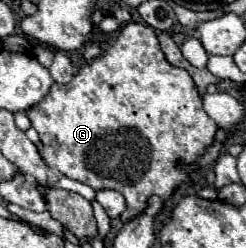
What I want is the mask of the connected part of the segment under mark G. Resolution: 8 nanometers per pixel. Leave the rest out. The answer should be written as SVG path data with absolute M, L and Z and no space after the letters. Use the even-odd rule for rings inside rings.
M127 22L121 30L119 30L119 36L115 40L115 44L101 56L101 58L95 58L87 64L83 64L79 68L79 72L73 76L73 80L69 84L53 84L49 94L39 102L35 104L31 110L27 110L27 116L31 120L31 126L39 132L39 138L41 138L41 144L43 149L41 155L47 165L53 168L57 168L61 174L65 174L67 178L73 178L73 180L79 180L83 184L89 184L93 190L101 190L101 188L113 188L113 190L119 190L123 192L125 200L127 200L127 208L125 212L121 214L121 220L127 222L131 218L135 218L143 208L145 208L145 202L151 194L157 194L161 198L169 198L177 186L181 186L183 182L183 174L185 170L191 170L193 168L193 162L203 154L203 150L213 142L213 134L217 132L217 126L215 122L205 114L203 106L201 106L201 96L197 92L197 86L193 82L193 78L189 76L187 70L183 68L175 68L167 62L165 54L161 52L161 46L159 46L159 40L157 40L157 34L151 26L147 24L139 24L139 22Z

